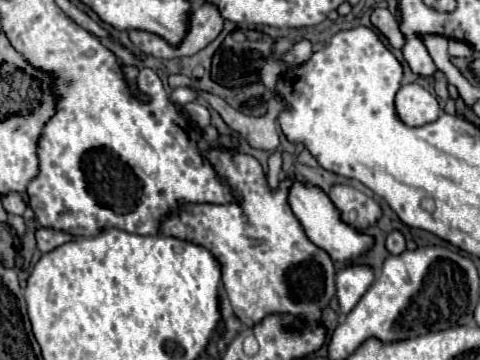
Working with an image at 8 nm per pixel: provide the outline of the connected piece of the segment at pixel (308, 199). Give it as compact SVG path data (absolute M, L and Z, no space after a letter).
M290 173L288 177L294 181L294 185L292 185L292 189L290 189L290 197L288 197L290 207L292 207L294 215L298 217L300 225L304 227L306 237L308 237L316 247L324 249L334 261L348 261L348 259L352 259L352 257L362 255L364 251L368 251L368 249L372 247L372 237L362 235L362 233L358 233L356 229L352 229L350 225L346 225L346 223L340 221L340 213L336 211L336 207L332 205L332 201L328 199L328 195L326 195L322 189L312 187L312 185L302 185L302 183L298 183L292 173Z

